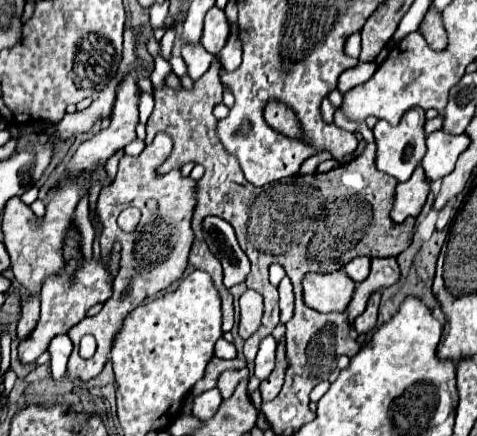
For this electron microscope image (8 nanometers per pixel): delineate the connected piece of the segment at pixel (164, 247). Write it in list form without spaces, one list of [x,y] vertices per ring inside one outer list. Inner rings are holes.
[[[159,132],[155,136],[155,140],[149,146],[145,146],[145,150],[139,156],[125,154],[119,160],[119,172],[117,172],[115,182],[109,188],[103,188],[99,194],[97,214],[99,214],[99,220],[103,226],[101,254],[107,258],[109,248],[113,246],[115,240],[119,240],[121,242],[121,266],[119,266],[119,274],[115,276],[115,282],[113,282],[113,296],[103,304],[101,312],[91,318],[81,320],[77,326],[73,326],[69,330],[69,334],[71,334],[69,338],[75,348],[69,356],[67,370],[73,378],[89,380],[89,378],[97,376],[107,362],[113,334],[117,334],[117,326],[121,326],[123,318],[131,310],[135,310],[135,306],[141,304],[145,298],[165,290],[171,282],[179,280],[187,268],[187,256],[189,256],[191,244],[193,244],[191,218],[193,218],[193,210],[197,204],[197,198],[195,198],[197,184],[191,178],[183,178],[177,168],[161,178],[155,174],[155,168],[169,158],[171,150],[173,150],[171,136],[165,132]],[[151,198],[157,200],[155,212],[147,208],[147,200],[151,200]],[[127,206],[141,208],[141,220],[133,232],[123,232],[117,223],[119,212]],[[141,292],[143,292],[143,296],[135,296]],[[85,334],[91,334],[97,340],[97,350],[89,360],[83,360],[79,356],[79,340]]]

